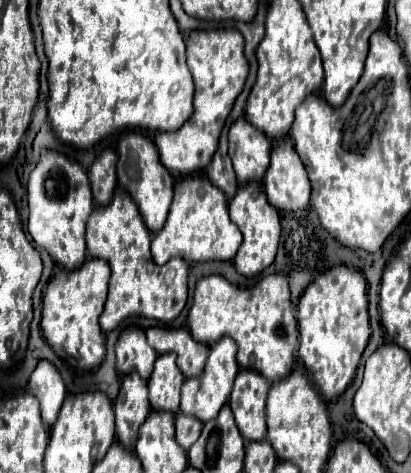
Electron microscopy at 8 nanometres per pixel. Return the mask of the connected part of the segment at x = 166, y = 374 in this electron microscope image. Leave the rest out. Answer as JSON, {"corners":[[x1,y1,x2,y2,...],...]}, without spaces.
{"corners":[[163,353,157,357,155,369,147,383,149,383,151,407,157,411,177,413,183,373,181,373,181,369,177,369,175,357,171,353]]}

